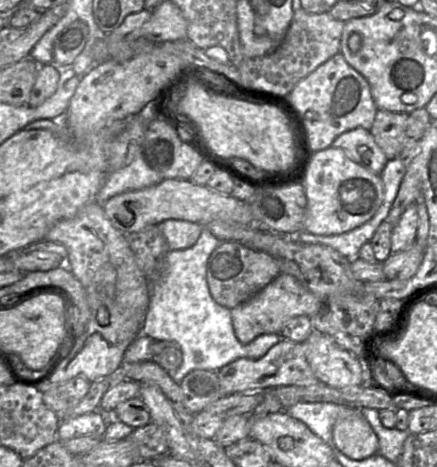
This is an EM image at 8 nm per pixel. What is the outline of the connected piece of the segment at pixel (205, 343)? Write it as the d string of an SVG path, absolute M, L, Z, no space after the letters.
M203 228L198 241L192 247L184 250L169 250L161 260L158 274L150 282L150 304L142 327L142 333L127 348L123 363L139 363L153 359L151 344L154 340L175 343L182 351L182 364L175 371L168 371L170 377L178 384L193 370L218 371L222 367L240 359L259 359L263 357L281 339L280 334L265 334L257 337L251 343L242 344L235 335L231 310L219 305L212 297L207 282L207 264L213 251L220 246L213 233Z

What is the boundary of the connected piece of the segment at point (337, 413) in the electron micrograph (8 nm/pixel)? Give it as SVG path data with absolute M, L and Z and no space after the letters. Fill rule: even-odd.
M301 402L283 409L290 416L305 423L310 430L329 446L336 446L333 440L333 428L339 417L351 415L359 408L327 402Z

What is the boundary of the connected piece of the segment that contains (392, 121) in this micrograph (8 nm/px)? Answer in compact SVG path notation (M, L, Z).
M377 111L370 133L377 145L383 150L388 160L396 157L404 139L404 130L409 113Z

